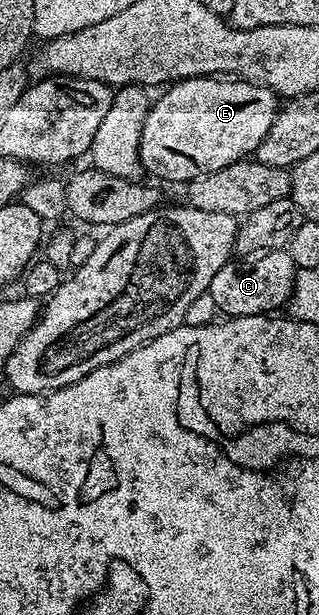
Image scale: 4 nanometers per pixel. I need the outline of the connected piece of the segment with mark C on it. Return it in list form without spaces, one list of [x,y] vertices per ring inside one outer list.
[[[284,248],[281,250],[264,250],[250,260],[232,260],[227,262],[213,276],[207,293],[213,296],[213,304],[220,315],[229,318],[270,315],[278,306],[286,307],[295,288],[297,267],[293,256]]]

